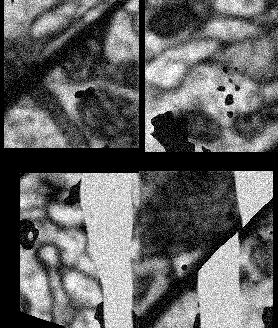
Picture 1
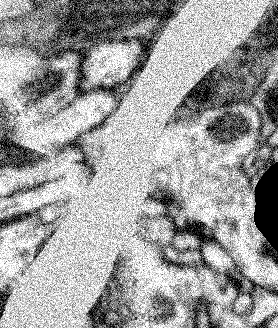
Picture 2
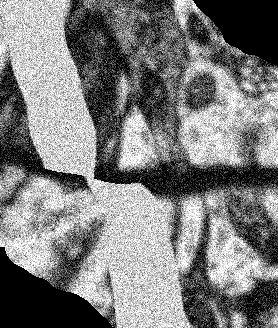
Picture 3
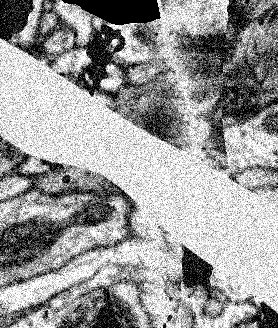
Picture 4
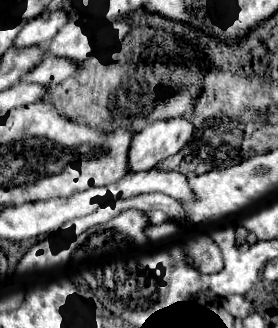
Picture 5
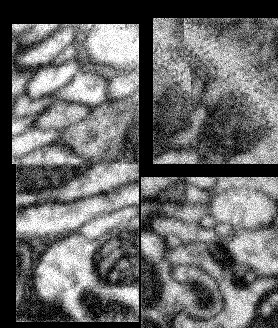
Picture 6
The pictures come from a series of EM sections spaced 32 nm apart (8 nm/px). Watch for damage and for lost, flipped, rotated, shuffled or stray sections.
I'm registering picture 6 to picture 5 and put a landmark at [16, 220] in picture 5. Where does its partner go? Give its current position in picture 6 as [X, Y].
[38, 220]

